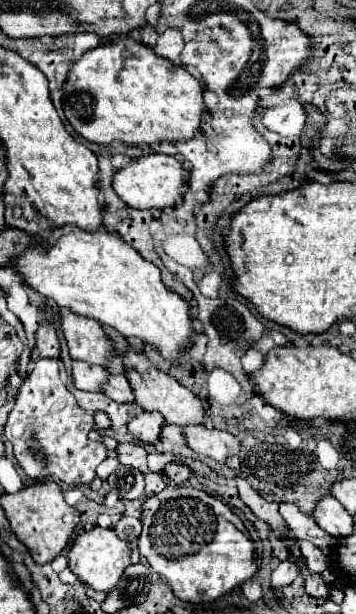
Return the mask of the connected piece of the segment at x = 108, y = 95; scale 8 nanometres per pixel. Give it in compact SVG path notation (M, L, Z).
M121 38L111 44L97 46L83 54L73 66L65 82L65 116L71 126L89 142L111 144L121 142L129 146L157 144L157 142L183 142L193 140L203 132L205 100L203 84L183 66L157 56L149 46L135 42L133 38Z

